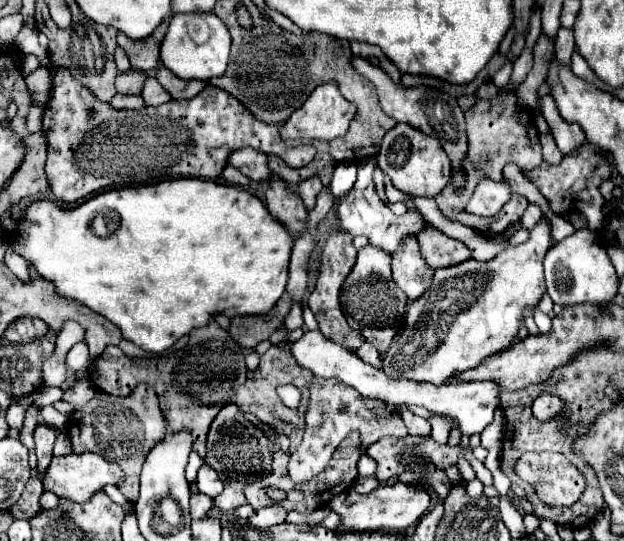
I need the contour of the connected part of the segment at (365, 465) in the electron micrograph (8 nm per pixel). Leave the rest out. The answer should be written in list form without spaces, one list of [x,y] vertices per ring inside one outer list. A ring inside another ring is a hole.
[[[362,455],[360,463],[358,463],[358,475],[368,477],[368,475],[374,475],[374,471],[376,471],[376,461],[366,457],[366,455]]]

